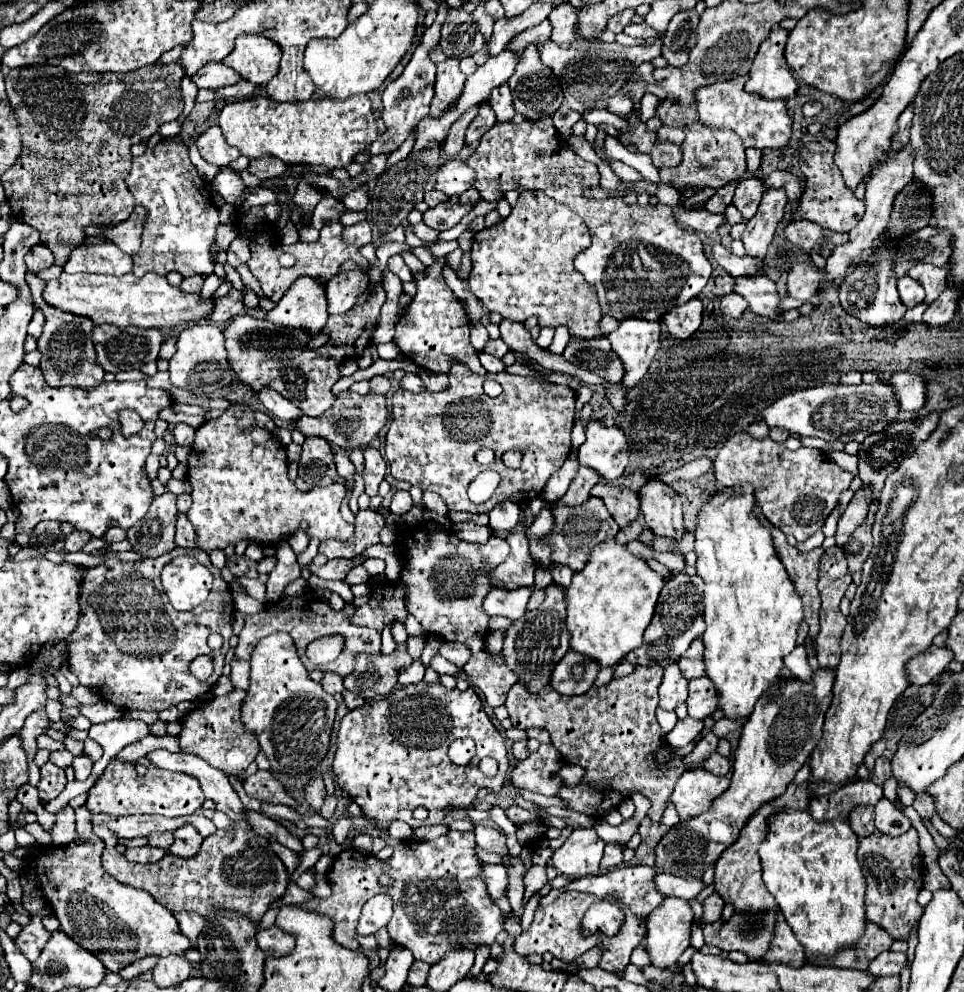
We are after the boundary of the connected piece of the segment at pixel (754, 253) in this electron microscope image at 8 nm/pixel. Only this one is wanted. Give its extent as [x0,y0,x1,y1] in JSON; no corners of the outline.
[741,188,787,266]

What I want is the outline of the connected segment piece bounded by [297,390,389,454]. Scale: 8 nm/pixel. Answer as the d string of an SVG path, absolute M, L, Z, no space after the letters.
M341 392L335 398L335 404L329 412L325 412L319 418L309 418L303 416L297 422L297 428L305 434L305 436L319 436L325 438L327 442L331 442L335 446L335 450L343 450L345 454L349 454L355 448L367 448L369 442L379 434L379 430L387 424L389 420L389 408L387 408L387 396L383 394L355 394L355 392Z

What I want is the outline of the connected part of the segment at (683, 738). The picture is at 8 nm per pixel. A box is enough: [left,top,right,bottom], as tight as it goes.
[667,718,703,746]

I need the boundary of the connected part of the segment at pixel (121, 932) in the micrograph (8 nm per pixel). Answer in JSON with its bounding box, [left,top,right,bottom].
[27,806,193,972]

